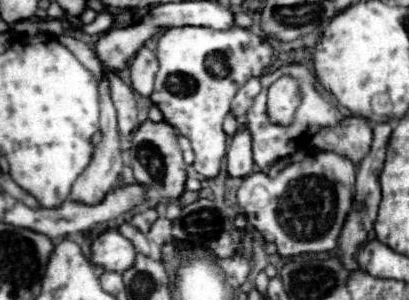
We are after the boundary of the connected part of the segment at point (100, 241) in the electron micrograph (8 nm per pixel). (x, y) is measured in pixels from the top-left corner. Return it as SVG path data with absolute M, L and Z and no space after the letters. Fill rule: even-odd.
M117 229L103 231L91 243L93 263L101 265L105 271L123 273L125 269L133 267L135 261L135 247L129 239L125 239Z

